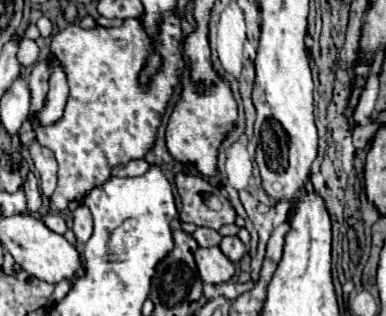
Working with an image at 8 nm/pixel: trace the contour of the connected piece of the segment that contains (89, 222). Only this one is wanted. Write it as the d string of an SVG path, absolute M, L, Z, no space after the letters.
M81 204L75 212L73 212L73 232L77 236L77 242L87 242L93 234L93 216L91 216L91 210Z

